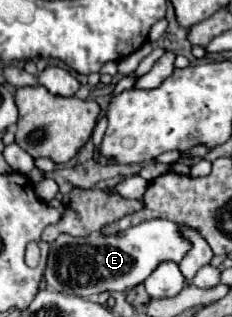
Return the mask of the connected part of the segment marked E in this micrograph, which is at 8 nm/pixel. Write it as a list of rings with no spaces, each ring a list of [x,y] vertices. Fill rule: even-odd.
[[[151,220],[125,230],[123,234],[103,236],[101,232],[89,234],[85,238],[75,238],[71,234],[59,234],[51,244],[49,262],[45,268],[45,284],[49,290],[75,294],[75,296],[95,296],[105,290],[129,290],[141,282],[161,264],[175,262],[181,264],[185,254],[191,250],[189,238],[183,236],[181,226],[173,220]]]

